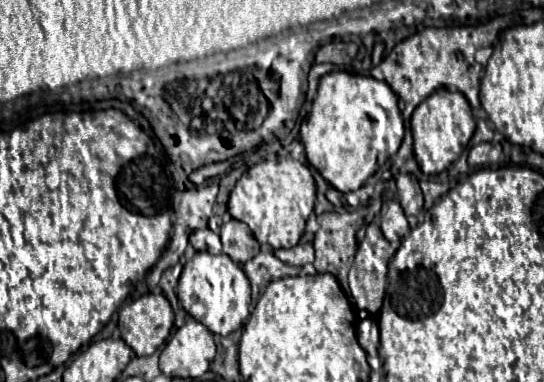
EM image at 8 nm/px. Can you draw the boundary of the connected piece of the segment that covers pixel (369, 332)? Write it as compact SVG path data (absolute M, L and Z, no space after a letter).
M372 317L361 320L357 327L356 336L360 346L366 350L368 356L378 354L380 333L376 320Z

